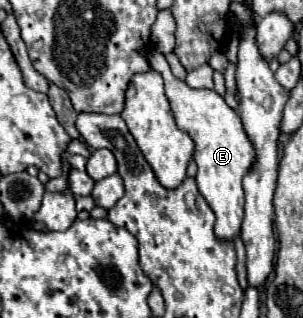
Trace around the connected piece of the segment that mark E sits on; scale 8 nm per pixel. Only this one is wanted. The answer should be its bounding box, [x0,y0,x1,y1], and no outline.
[146,50,256,242]

